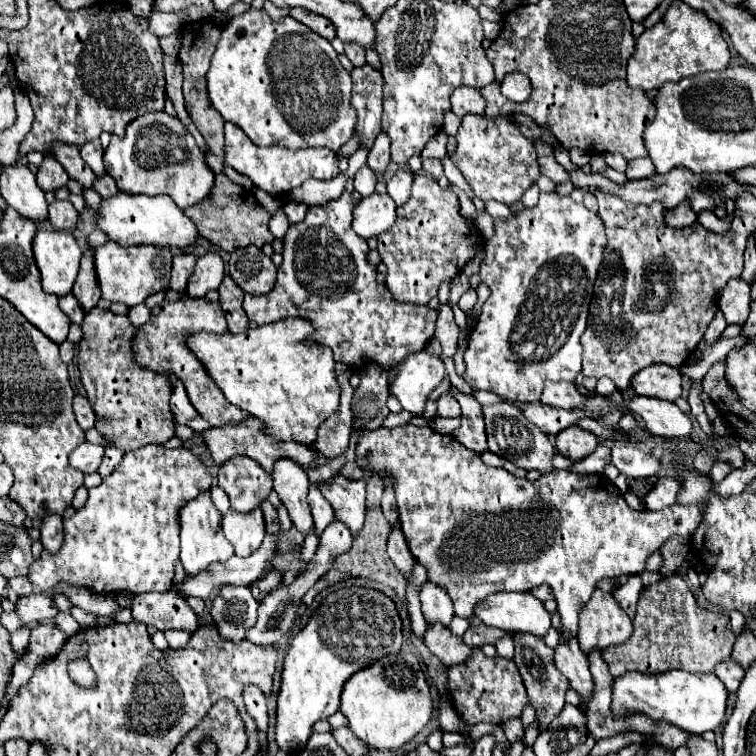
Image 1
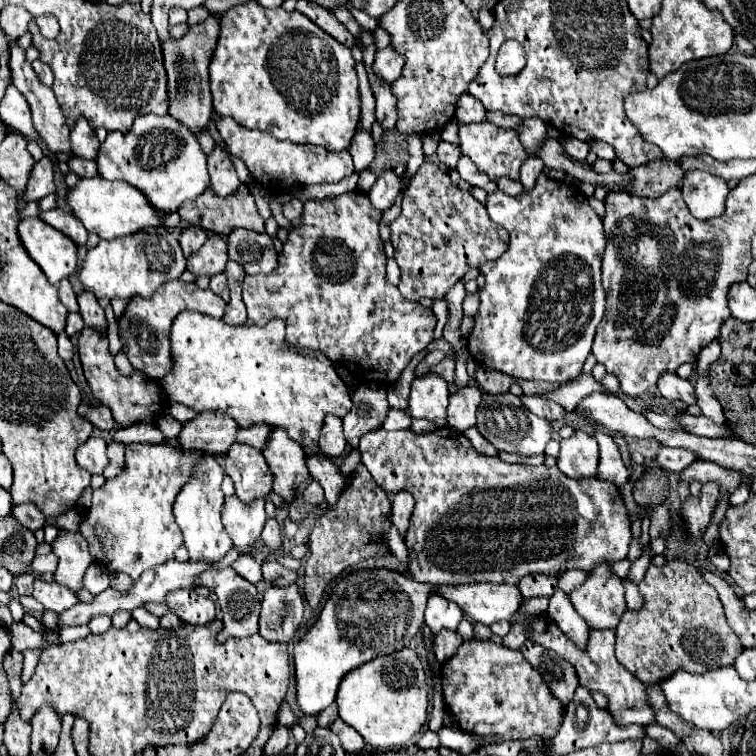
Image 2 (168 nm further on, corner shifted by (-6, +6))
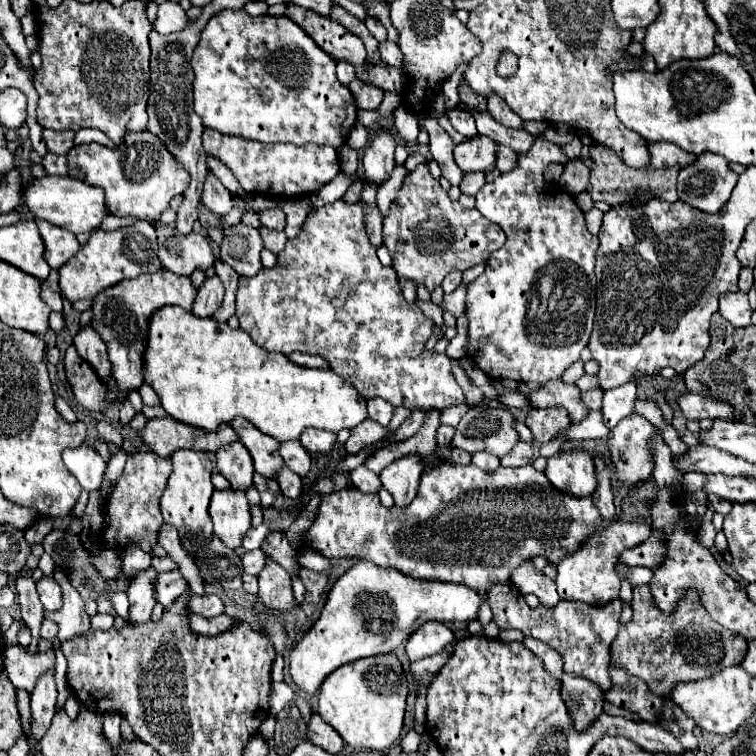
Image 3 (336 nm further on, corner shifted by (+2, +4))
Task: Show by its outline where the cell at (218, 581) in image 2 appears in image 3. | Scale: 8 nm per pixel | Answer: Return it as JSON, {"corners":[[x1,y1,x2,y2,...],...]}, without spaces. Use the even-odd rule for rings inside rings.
{"corners":[[178,570,172,572,160,572,158,580,156,580,156,600,168,608,174,604,176,598,180,598,188,588,188,582,184,580,184,576]]}

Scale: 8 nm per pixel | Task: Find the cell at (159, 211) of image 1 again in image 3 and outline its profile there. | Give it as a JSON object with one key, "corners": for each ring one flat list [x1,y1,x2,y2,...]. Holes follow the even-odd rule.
{"corners":[[68,176,36,178,24,190,24,200,36,218,52,222,60,228,74,232,74,234,82,234,82,232,90,234,100,228,104,218,110,216,110,212,106,210,106,196,104,196,102,188,86,186,86,182,76,180,76,178,68,178]]}

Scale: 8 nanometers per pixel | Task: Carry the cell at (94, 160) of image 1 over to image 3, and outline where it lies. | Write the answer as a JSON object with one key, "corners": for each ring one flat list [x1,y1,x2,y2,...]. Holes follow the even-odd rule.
{"corners":[[44,130,44,140,48,146,48,152,66,156,74,148,74,136,72,130]]}

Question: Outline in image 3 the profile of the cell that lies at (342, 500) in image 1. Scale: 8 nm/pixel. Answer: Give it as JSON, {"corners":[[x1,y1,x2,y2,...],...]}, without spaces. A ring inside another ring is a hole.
{"corners":[[284,442,280,446,280,454,286,460,286,466,290,470,294,470,298,476,308,476,312,470,312,456,308,454,308,450,304,450,304,446,300,446,300,442]]}

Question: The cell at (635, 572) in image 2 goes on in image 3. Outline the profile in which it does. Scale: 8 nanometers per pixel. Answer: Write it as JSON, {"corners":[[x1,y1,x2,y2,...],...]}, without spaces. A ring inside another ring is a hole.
{"corners":[[512,582,496,584,492,590,486,592,490,600,490,608,494,614,494,622,504,628,520,630,524,636,532,636,544,644,548,644,552,650,556,650,564,658,564,670,570,674,576,674,580,678,590,680,592,684,600,686,600,690,606,694,612,688,610,678,610,644,618,634,620,628,620,612,622,612,622,600,614,598,608,602,608,606,584,606,582,602,564,602,560,600,556,608,528,608,524,602,524,596,516,590]]}

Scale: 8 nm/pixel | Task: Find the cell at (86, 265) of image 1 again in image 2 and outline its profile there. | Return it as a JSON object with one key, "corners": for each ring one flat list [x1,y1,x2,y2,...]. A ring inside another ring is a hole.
{"corners":[[82,292,78,296,78,304,80,304,78,312,84,318,84,326,96,328,96,332,104,334,106,332,106,316,104,316,104,310,100,308,96,296,92,296,88,292]]}

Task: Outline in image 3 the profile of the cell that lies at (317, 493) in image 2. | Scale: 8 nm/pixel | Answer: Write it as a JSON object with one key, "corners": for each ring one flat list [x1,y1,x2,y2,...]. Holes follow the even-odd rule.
{"corners":[[288,468,280,470,280,474,278,474,278,484,280,484,282,494,288,496,288,498,298,498,298,496,302,494,302,490,304,490,302,478,300,478,296,472,288,470]]}

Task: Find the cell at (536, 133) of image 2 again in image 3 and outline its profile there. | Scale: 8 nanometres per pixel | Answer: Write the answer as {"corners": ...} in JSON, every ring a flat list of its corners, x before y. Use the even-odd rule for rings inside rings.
{"corners":[[492,94,492,98,488,98,488,112,496,122,500,122,508,128,522,130,522,126,524,126,524,120,516,112,508,110,508,106,504,106,504,100,496,98,496,94]]}

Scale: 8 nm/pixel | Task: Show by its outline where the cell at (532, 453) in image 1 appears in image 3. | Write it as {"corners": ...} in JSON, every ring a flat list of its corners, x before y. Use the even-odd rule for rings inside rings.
{"corners":[[484,398,482,402,472,404,470,410,466,412,466,416,460,420,460,424,456,426,456,434,452,438,452,446,460,448,460,450,466,450,470,454,484,450,484,452,490,452,490,454,502,458,504,454,512,452,512,448,520,440,514,424,516,424,516,418,506,406,502,406,502,404,496,404,496,406,486,404,486,398]]}

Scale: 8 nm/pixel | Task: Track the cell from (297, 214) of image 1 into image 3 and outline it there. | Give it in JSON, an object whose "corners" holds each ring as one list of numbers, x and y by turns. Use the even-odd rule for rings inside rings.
{"corners":[[274,206,274,208,264,210,260,214,260,222,262,222,262,226,268,226,272,230,284,230,284,226,286,226,286,214,282,212,282,208]]}

